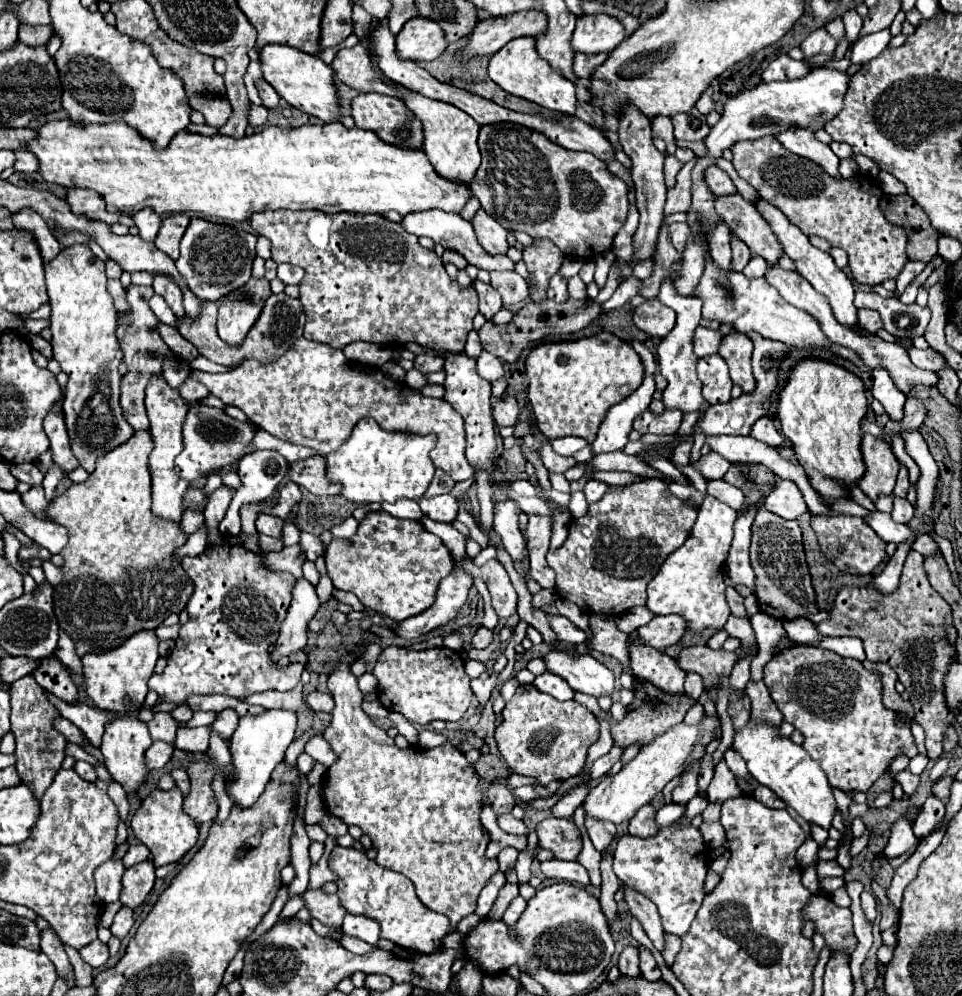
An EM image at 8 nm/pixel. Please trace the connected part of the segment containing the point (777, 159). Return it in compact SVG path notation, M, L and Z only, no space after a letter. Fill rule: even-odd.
M774 136L740 140L730 150L732 164L740 178L744 178L766 202L780 208L806 236L822 236L848 254L848 266L856 282L874 286L886 278L898 276L908 260L904 252L908 238L902 228L886 222L878 210L882 190L876 178L854 176L842 182L830 180L818 164L788 152Z

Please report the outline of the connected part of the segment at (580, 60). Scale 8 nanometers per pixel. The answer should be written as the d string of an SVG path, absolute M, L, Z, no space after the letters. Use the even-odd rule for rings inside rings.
M576 54L574 58L574 72L580 78L590 78L604 62L606 62L606 54Z

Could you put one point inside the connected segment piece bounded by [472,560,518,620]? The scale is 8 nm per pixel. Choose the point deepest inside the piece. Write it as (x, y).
(504, 598)

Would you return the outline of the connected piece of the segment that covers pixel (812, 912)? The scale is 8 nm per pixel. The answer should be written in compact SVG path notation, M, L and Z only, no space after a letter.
M828 892L810 896L808 904L802 910L802 920L814 922L814 932L822 934L832 954L852 954L856 950L858 940L852 930L852 912L850 908L836 906Z

